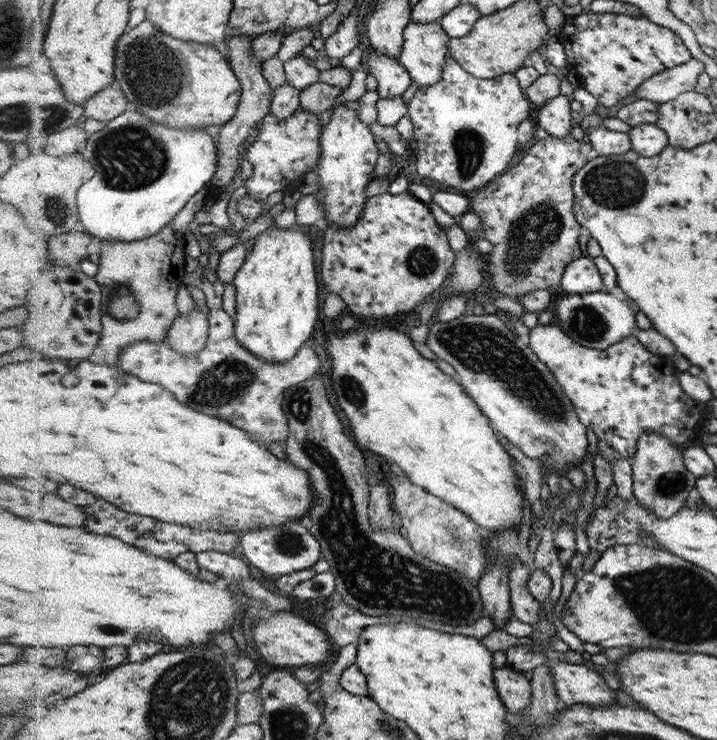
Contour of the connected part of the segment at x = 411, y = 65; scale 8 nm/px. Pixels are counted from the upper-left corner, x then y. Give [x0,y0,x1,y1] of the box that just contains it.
[398,22,448,89]

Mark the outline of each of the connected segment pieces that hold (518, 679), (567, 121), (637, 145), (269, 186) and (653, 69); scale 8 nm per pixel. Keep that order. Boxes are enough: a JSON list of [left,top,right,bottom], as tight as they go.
[[494,665,531,714],[538,94,573,138],[627,123,671,156],[245,108,320,201],[556,14,694,108]]

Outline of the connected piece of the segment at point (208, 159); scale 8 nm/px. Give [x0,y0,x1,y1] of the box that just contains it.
[79,110,219,242]

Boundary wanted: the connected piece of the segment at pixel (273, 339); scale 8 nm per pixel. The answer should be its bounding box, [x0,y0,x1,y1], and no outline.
[236,226,320,362]

